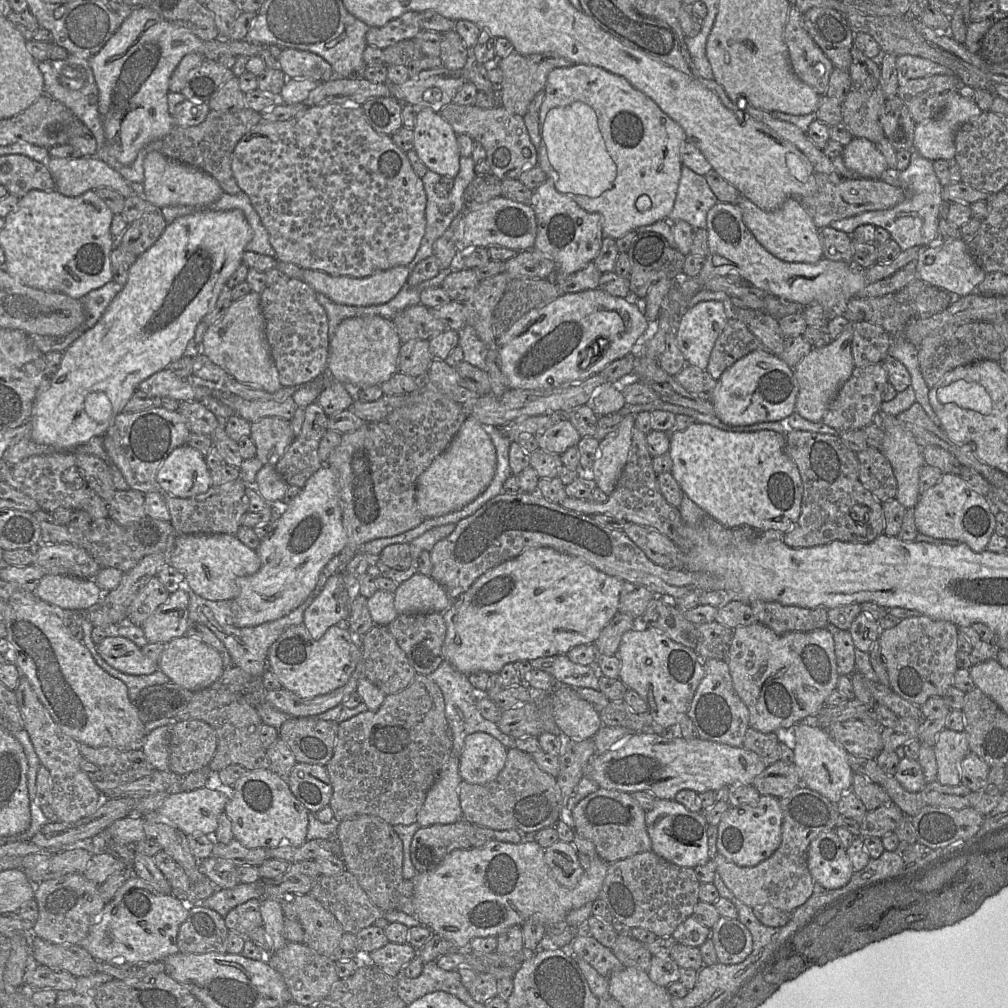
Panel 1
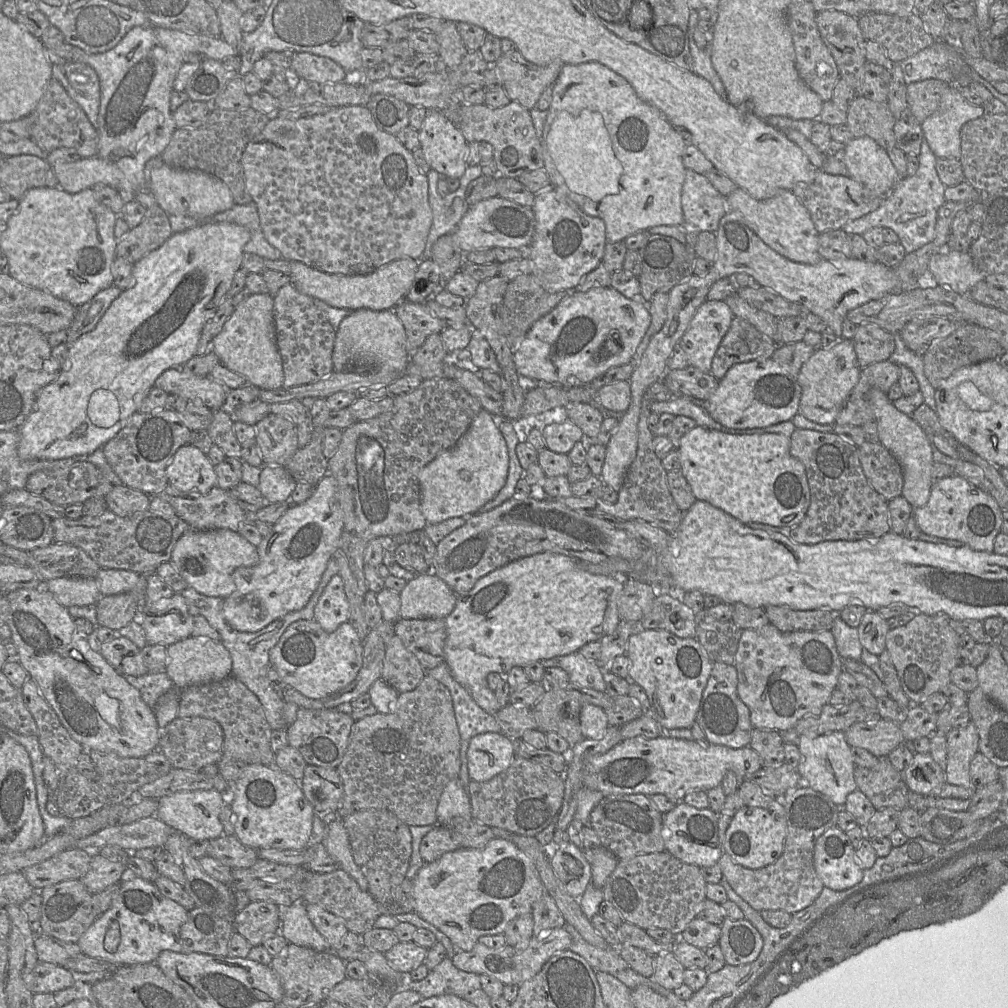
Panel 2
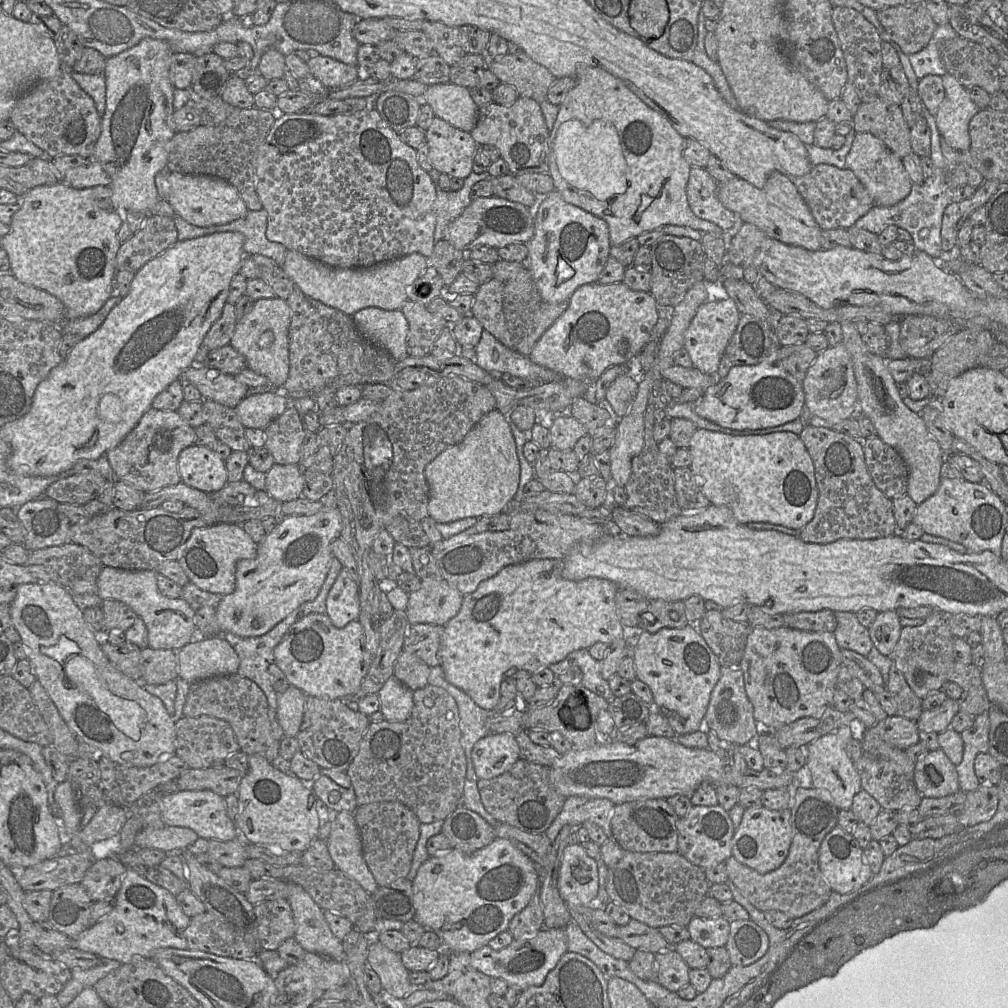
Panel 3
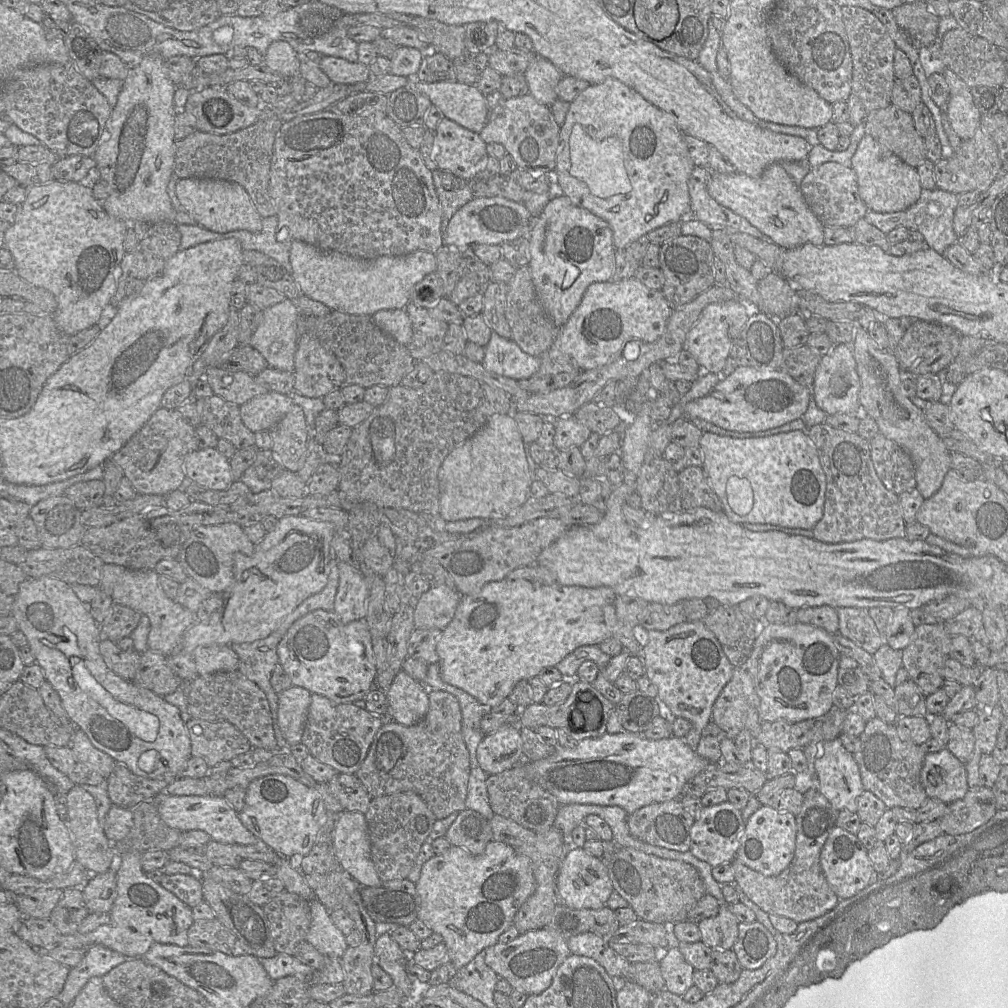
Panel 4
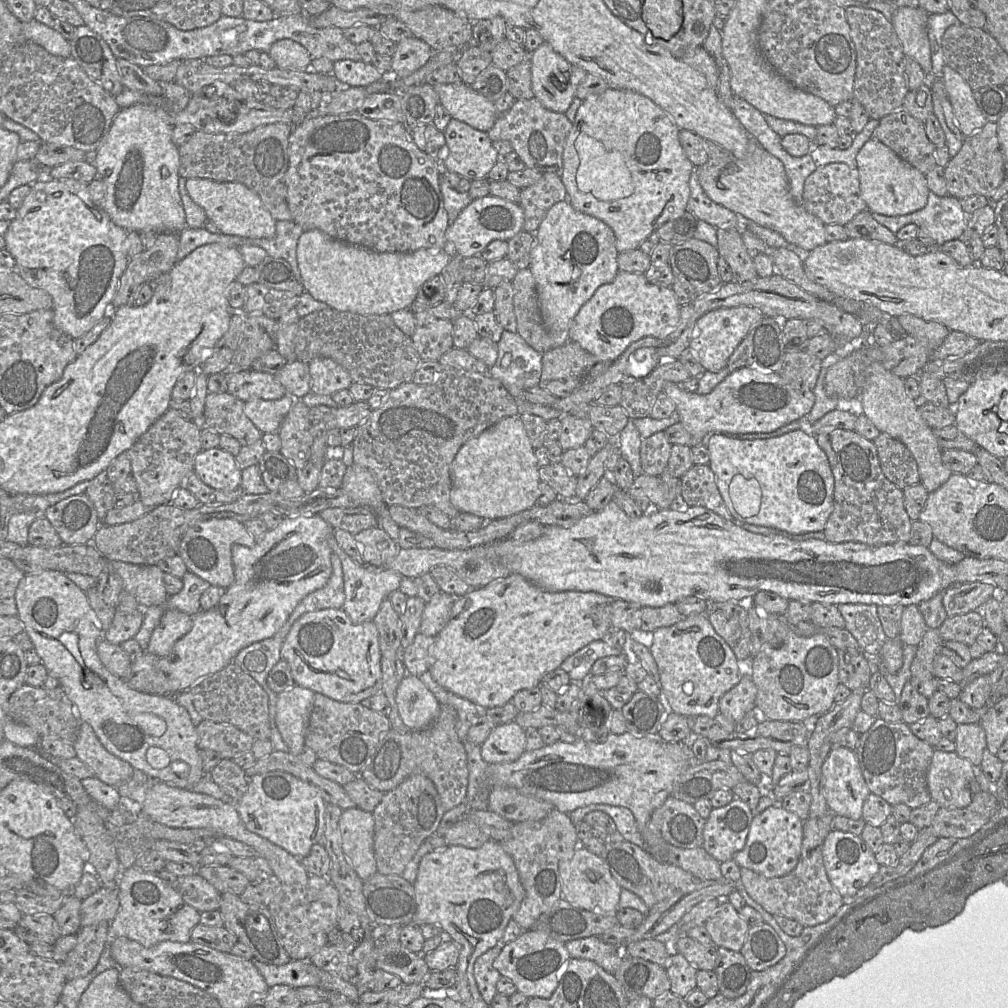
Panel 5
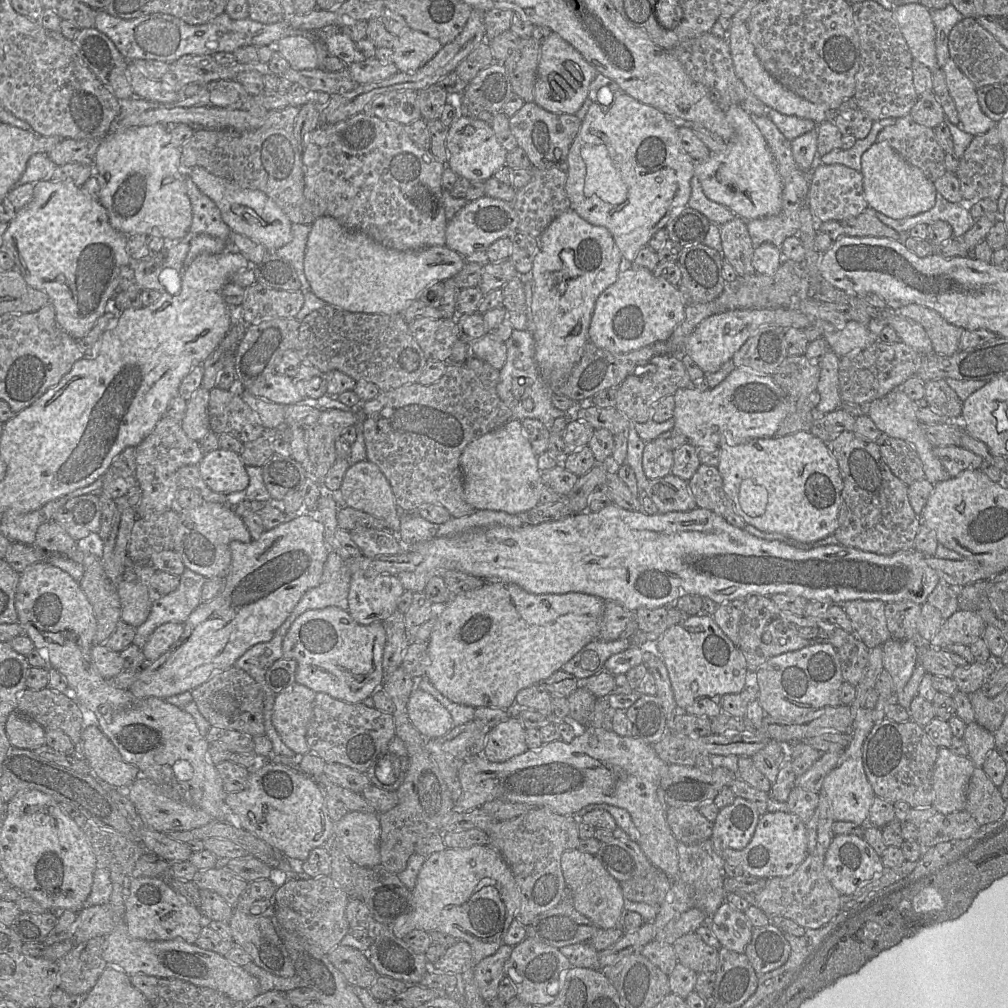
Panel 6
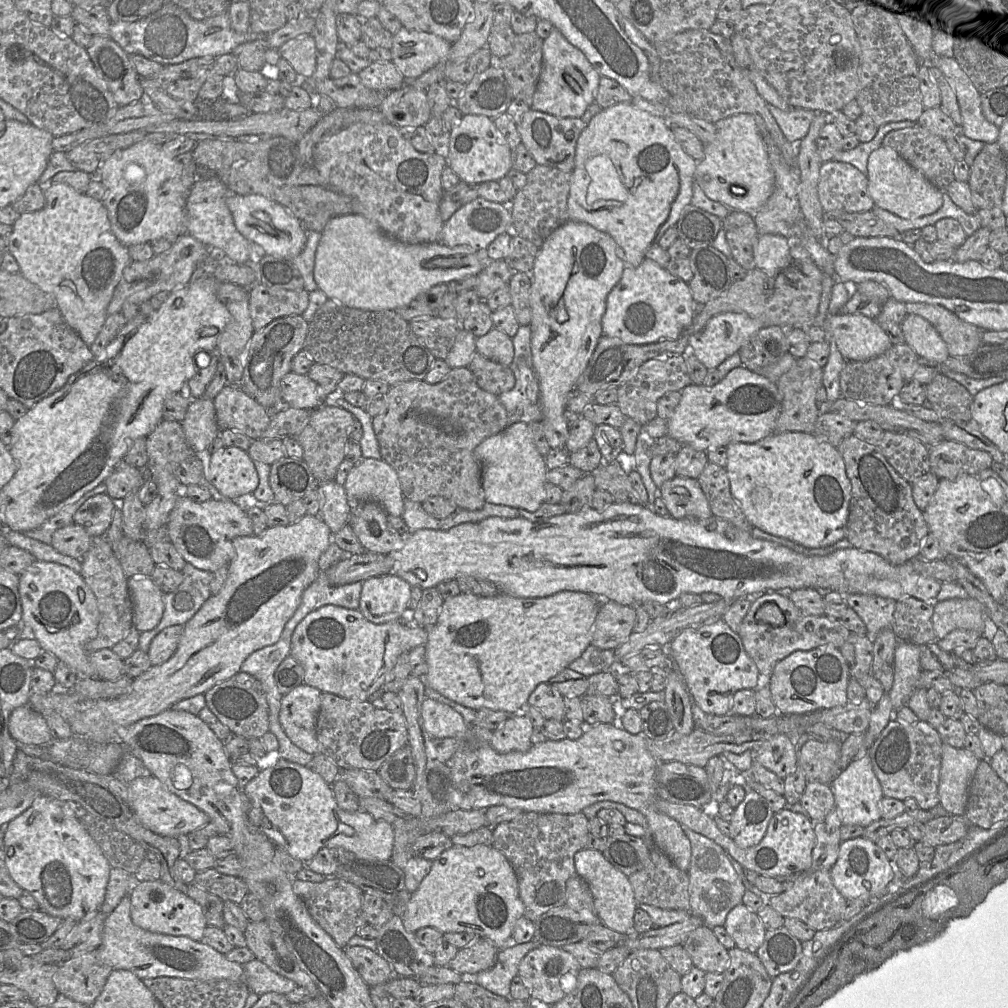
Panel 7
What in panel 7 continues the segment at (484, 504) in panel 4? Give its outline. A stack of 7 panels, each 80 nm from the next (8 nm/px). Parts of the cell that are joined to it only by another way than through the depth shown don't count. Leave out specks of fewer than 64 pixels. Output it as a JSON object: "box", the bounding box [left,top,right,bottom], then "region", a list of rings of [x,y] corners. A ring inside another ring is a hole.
{"box":[475,423,548,512],"region":[[[514,423],[486,438],[475,449],[475,457],[481,465],[482,487],[487,503],[535,512],[545,502],[548,469],[526,423]]]}

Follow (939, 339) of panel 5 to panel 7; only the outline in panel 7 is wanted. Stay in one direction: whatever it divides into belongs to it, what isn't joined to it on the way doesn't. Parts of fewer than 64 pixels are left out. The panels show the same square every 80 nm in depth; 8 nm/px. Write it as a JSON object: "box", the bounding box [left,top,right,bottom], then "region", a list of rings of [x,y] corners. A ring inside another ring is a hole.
{"box":[906,302,986,357],"region":[[[913,302],[906,303],[906,311],[925,318],[936,328],[951,357],[969,355],[983,344],[982,334],[986,330],[960,319],[943,306]]]}

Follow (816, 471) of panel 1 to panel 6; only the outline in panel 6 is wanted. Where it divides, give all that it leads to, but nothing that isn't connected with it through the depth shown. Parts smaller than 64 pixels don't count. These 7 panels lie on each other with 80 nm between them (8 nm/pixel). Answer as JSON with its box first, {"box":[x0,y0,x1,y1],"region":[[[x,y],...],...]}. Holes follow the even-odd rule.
{"box":[825,431,921,555],"region":[[[844,431],[834,440],[825,443],[838,462],[843,480],[838,526],[833,533],[839,544],[881,555],[892,555],[900,551],[914,549],[914,540],[921,520],[909,502],[909,485],[892,473],[882,459],[877,443],[858,436],[854,431]]]}

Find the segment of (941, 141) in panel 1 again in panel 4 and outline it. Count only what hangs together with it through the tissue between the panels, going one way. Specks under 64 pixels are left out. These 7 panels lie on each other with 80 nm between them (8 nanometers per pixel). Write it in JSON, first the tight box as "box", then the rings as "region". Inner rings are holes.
{"box":[943,68,982,140],"region":[[[949,68],[943,74],[949,86],[945,113],[956,134],[968,140],[980,129],[982,114],[974,104],[971,88]]]}

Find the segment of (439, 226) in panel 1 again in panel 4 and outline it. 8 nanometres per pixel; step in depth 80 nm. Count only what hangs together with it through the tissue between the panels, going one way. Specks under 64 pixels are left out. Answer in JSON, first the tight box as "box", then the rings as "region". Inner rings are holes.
{"box":[432,169,482,233],"region":[[[435,169],[432,171],[432,178],[439,198],[439,203],[442,211],[441,229],[444,233],[450,219],[453,215],[466,203],[473,199],[472,186],[482,178],[468,180],[468,184],[462,190],[446,190],[441,183],[441,170]]]}

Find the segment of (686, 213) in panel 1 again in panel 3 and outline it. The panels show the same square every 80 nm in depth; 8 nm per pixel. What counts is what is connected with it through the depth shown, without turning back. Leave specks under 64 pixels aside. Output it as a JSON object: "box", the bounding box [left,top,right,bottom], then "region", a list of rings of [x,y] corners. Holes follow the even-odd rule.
{"box":[686,167,736,231],"region":[[[692,167],[686,195],[689,207],[696,217],[712,222],[725,231],[734,226],[736,216],[719,201],[718,185],[706,168]]]}

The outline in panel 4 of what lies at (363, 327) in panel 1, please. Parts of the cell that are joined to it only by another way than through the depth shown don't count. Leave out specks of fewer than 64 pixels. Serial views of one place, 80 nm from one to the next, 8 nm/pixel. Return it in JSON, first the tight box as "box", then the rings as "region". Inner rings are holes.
{"box":[371,309,412,346],"region":[[[405,309],[379,310],[371,315],[374,324],[397,342],[407,346],[412,339],[412,324]]]}

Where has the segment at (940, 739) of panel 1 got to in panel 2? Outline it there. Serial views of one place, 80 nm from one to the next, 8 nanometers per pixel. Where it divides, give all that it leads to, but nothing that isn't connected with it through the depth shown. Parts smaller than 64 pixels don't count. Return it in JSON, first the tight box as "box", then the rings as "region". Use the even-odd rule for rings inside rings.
{"box":[946,722,979,788],"region":[[[970,722],[962,728],[952,728],[946,734],[947,764],[946,782],[955,786],[972,788],[970,763],[979,753],[979,735],[975,725]]]}

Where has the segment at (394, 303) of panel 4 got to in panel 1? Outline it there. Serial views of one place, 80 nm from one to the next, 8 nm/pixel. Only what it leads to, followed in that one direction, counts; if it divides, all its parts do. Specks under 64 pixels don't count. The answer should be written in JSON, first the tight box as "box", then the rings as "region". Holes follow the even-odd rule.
{"box":[302,265,410,306],"region":[[[399,265],[379,271],[368,277],[354,278],[350,276],[332,276],[322,271],[304,269],[302,281],[306,282],[315,292],[322,293],[338,304],[351,306],[371,306],[390,301],[407,283],[410,275],[407,265]]]}

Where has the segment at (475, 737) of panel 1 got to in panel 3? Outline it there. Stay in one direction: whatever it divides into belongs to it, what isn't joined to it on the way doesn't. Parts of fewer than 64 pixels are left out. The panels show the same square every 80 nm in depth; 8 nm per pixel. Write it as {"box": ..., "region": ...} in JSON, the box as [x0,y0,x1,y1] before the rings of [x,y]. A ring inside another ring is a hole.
{"box":[472,733,520,779],"region":[[[492,733],[479,739],[472,750],[474,770],[479,779],[492,779],[519,760],[520,749],[515,735]]]}

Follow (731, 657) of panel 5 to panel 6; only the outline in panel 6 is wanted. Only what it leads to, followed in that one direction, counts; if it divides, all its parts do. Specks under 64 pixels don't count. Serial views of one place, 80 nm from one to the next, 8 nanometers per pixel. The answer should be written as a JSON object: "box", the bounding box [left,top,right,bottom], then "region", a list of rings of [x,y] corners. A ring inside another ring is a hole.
{"box":[656,613,748,716],"region":[[[700,613],[670,627],[656,642],[658,656],[669,675],[674,699],[687,714],[717,716],[722,712],[725,695],[746,688],[748,667],[739,647],[724,634],[712,615]]]}

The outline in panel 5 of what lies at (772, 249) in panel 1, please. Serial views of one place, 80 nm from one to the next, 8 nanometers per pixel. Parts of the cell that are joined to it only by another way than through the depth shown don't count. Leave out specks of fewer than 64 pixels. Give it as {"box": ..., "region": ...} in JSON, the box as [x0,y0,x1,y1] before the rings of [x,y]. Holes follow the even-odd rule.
{"box":[696,144,827,251],"region":[[[759,144],[745,159],[711,160],[696,168],[705,194],[715,203],[769,228],[799,251],[811,251],[827,243],[825,224],[792,198],[788,178],[781,161]]]}

